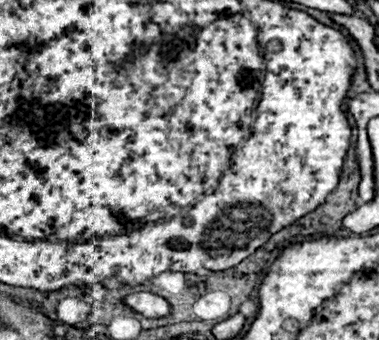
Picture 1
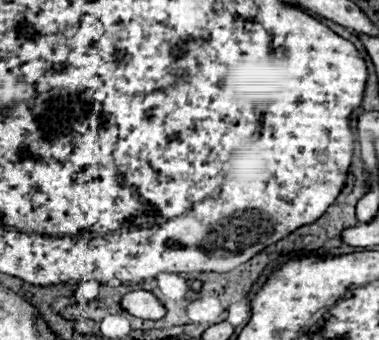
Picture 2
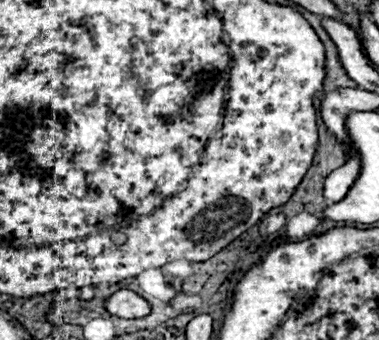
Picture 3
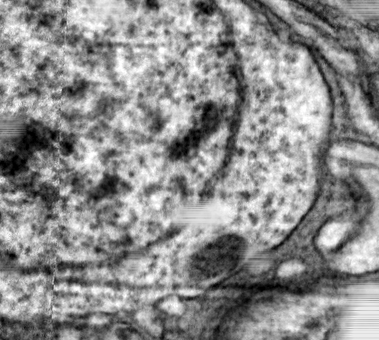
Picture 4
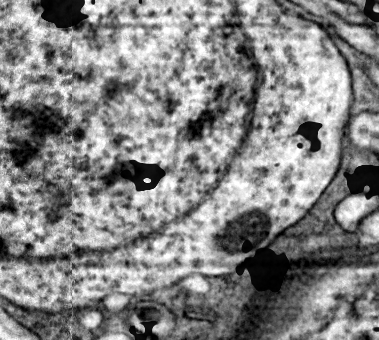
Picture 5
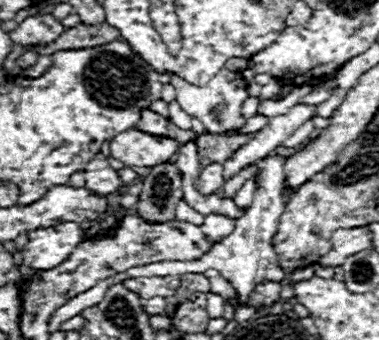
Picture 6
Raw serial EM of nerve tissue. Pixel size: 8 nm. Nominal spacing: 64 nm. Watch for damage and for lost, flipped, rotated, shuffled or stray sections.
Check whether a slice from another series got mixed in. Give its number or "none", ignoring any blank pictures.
6

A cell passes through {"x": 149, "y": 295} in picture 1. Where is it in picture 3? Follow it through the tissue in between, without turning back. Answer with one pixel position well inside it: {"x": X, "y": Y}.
{"x": 127, "y": 305}

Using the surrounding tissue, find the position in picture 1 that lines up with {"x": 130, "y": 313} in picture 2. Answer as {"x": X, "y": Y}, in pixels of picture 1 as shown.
{"x": 142, "y": 317}

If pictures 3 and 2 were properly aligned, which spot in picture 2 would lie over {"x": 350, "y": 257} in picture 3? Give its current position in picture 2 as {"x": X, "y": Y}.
{"x": 375, "y": 284}

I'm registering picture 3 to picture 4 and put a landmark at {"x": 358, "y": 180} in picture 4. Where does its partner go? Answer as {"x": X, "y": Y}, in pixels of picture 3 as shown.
{"x": 360, "y": 131}

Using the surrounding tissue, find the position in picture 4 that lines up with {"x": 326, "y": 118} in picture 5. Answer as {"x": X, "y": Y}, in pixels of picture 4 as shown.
{"x": 306, "y": 145}

